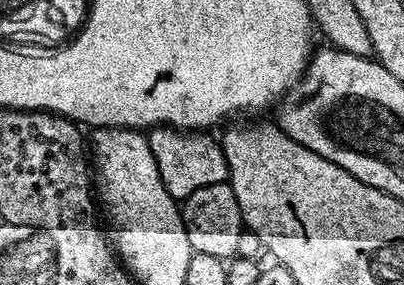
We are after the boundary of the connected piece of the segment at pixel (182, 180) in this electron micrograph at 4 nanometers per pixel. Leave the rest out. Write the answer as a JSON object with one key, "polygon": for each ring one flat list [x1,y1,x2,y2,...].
{"polygon":[[155,127,146,134,157,171,169,195,185,199,193,195,195,189,221,185,228,180,227,161,223,158,222,144,217,143,203,131,188,131,176,127]]}

